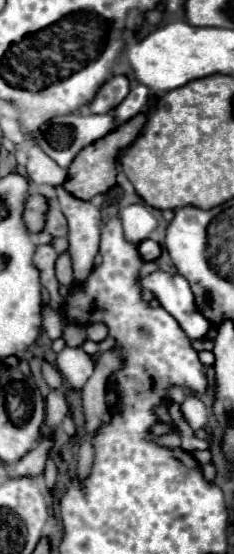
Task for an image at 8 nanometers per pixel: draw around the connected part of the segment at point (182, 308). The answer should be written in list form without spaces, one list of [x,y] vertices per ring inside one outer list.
[[[153,271],[151,275],[140,278],[139,283],[149,289],[159,299],[161,307],[177,319],[189,339],[201,339],[209,333],[211,323],[203,317],[201,307],[195,303],[195,293],[183,275]]]

